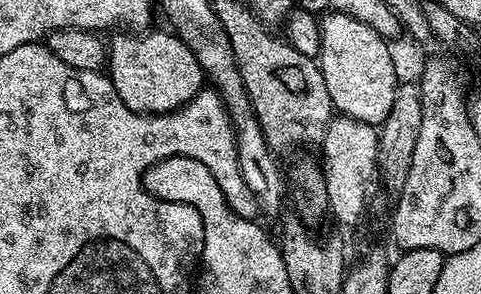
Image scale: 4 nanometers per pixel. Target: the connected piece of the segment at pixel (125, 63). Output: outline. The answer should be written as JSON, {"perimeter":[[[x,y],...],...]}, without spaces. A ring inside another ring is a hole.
{"perimeter":[[[155,30],[115,33],[109,39],[109,58],[105,67],[111,84],[117,89],[121,101],[138,115],[168,115],[170,111],[185,106],[205,87],[203,70],[189,45],[170,30]]]}

